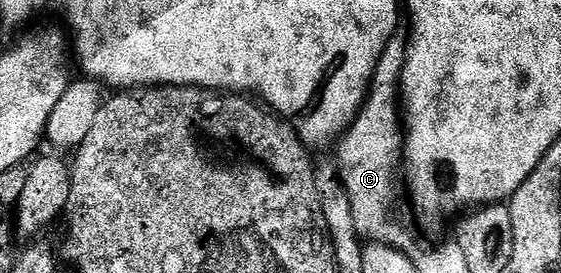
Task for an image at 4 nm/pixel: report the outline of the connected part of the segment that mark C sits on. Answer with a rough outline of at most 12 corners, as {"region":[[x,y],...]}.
{"region":[[404,44],[383,51],[336,146],[358,234],[393,239]]}

